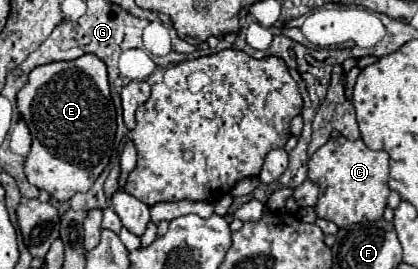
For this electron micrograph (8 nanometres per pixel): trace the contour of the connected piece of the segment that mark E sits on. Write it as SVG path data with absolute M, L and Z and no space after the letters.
M84 54L76 60L70 60L70 62L52 62L52 64L44 64L44 66L38 66L30 72L28 76L28 84L18 92L18 110L22 114L22 118L26 120L28 128L30 128L30 134L32 134L32 150L26 158L26 166L24 166L24 172L26 172L26 178L30 184L34 184L36 188L40 190L46 190L54 200L70 200L76 192L88 192L92 188L92 184L96 182L96 178L100 176L100 172L106 168L106 164L109 164L111 156L113 155L115 134L116 134L116 110L114 110L114 104L112 104L112 98L110 98L110 90L108 90L108 76L106 76L106 66L100 58L96 58L94 54Z

